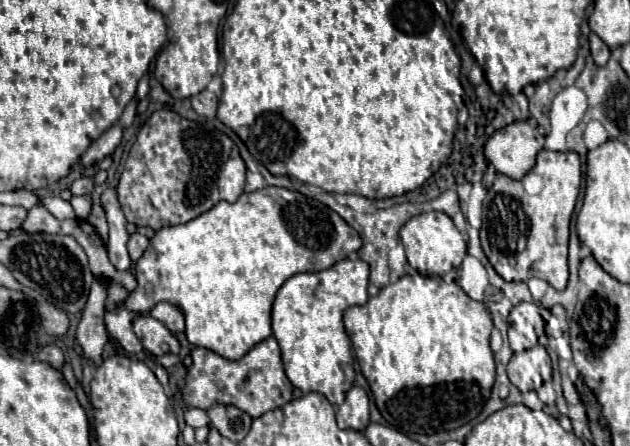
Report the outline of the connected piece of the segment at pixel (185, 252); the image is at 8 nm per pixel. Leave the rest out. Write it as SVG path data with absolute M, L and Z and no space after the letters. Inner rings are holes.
M267 186L263 190L251 192L251 204L247 200L247 194L243 194L233 204L215 204L211 210L187 224L161 228L151 238L149 248L135 264L135 278L139 286L127 296L123 306L135 314L147 314L153 304L169 300L181 306L187 324L187 340L193 346L203 346L221 354L223 358L239 360L255 344L271 336L271 306L277 290L287 278L299 272L327 270L359 248L359 234L329 206L307 196L303 198L299 192ZM145 282L151 282L155 286L149 298L145 292L141 292L141 286L145 286Z

